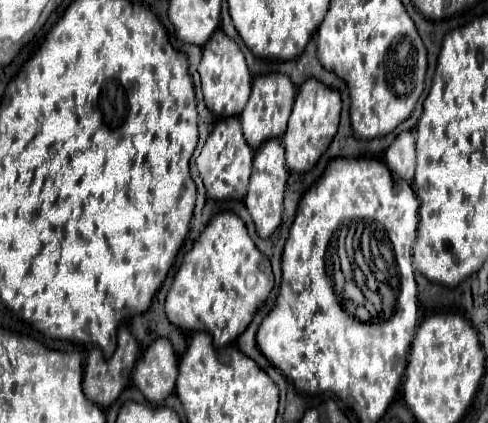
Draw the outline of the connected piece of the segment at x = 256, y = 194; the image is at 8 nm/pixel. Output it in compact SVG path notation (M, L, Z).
M268 141L268 145L264 145L264 149L258 149L254 155L252 177L246 195L246 209L254 219L256 231L262 239L268 239L282 221L282 211L284 211L282 197L284 197L286 181L288 181L288 169L284 165L284 147L280 141Z

